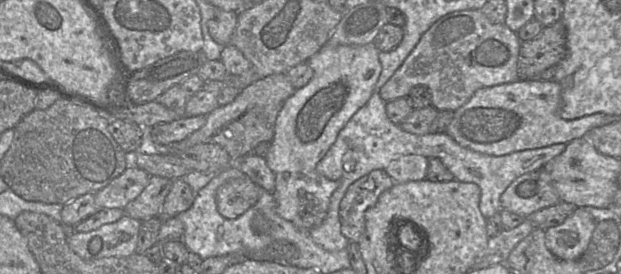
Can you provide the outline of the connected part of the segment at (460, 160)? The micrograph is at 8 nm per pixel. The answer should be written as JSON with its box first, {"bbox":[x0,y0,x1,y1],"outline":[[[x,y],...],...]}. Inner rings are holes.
{"bbox":[310,92,567,251],"outline":[[[373,92],[368,102],[341,129],[335,142],[316,166],[318,173],[337,183],[337,188],[330,197],[325,218],[319,226],[310,230],[313,241],[327,251],[347,248],[350,242],[341,232],[339,217],[339,205],[348,187],[372,170],[385,170],[389,162],[395,158],[416,154],[426,158],[440,159],[453,174],[455,180],[479,186],[479,209],[487,219],[496,212],[500,212],[502,209],[500,197],[513,180],[525,173],[542,169],[546,163],[561,154],[567,145],[558,143],[502,156],[487,155],[462,147],[446,132],[416,135],[404,131],[399,125],[389,120],[386,103],[379,92]]]}

